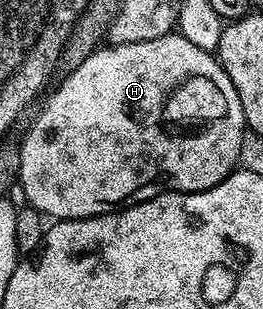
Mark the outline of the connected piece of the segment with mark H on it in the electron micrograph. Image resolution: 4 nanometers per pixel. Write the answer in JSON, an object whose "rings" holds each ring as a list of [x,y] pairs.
{"rings":[[[172,33],[165,37],[157,37],[153,41],[140,43],[116,43],[103,45],[96,49],[77,69],[66,72],[63,84],[46,96],[47,104],[43,112],[35,119],[35,124],[27,131],[23,143],[18,144],[20,169],[17,182],[24,187],[25,197],[30,206],[36,208],[43,217],[52,220],[88,219],[94,215],[107,215],[110,211],[152,199],[163,191],[204,191],[217,185],[236,170],[241,153],[242,135],[247,122],[241,109],[241,101],[237,97],[237,89],[233,89],[233,81],[229,81],[229,73],[220,65],[212,52],[198,48],[187,41],[180,33]]]}

